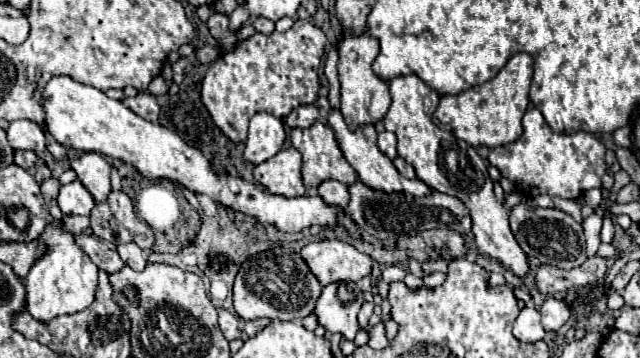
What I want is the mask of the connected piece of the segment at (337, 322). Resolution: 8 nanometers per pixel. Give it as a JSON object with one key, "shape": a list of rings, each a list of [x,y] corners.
{"shape":[[[332,282],[322,290],[314,312],[328,332],[340,332],[346,340],[354,340],[360,330],[356,316],[362,304],[362,290],[356,282]]]}

